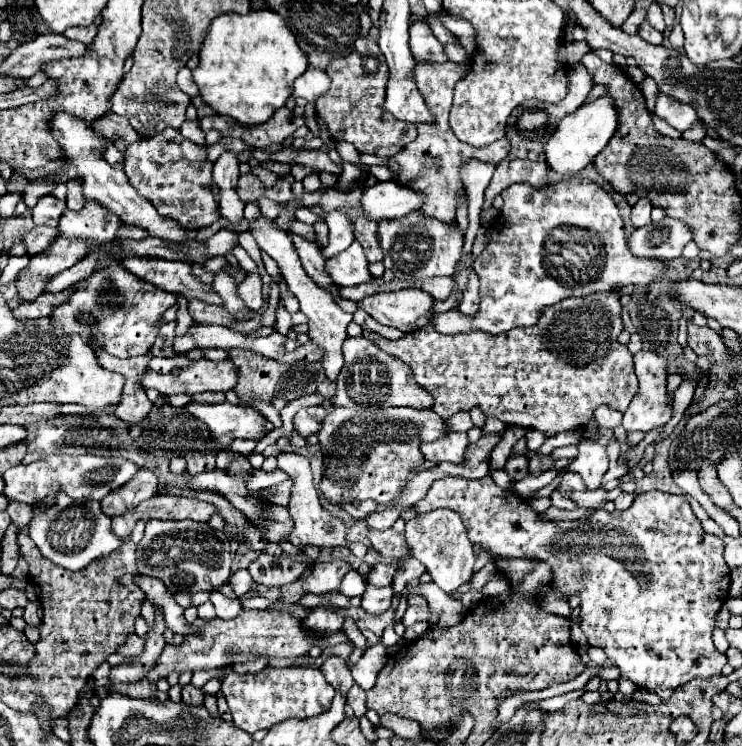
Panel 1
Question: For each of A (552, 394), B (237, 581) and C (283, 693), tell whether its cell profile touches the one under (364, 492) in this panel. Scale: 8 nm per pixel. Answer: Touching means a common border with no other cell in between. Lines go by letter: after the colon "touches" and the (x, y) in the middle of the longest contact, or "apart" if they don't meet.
A: touches (437, 413)
B: apart
C: apart

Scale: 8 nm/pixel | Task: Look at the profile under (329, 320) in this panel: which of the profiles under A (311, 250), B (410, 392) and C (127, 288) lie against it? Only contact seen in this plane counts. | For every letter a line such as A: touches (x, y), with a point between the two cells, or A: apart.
A: touches (305, 269)
B: touches (343, 359)
C: apart

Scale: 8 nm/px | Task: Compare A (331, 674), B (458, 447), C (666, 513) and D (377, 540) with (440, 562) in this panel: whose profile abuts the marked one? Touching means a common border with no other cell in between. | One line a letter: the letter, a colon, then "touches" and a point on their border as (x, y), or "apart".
A: apart
B: apart
C: touches (459, 516)
D: touches (406, 544)

